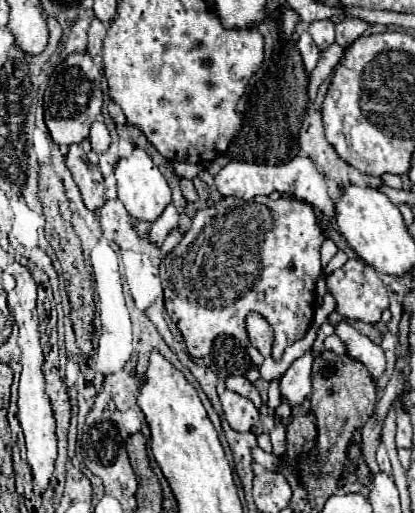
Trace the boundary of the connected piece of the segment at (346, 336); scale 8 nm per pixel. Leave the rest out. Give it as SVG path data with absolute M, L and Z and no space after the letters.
M337 322L333 324L335 334L345 342L347 346L347 354L359 362L365 364L365 368L369 370L371 378L377 382L379 376L385 372L385 354L381 350L381 346L373 344L367 336L359 334L353 326L349 326L347 322Z

